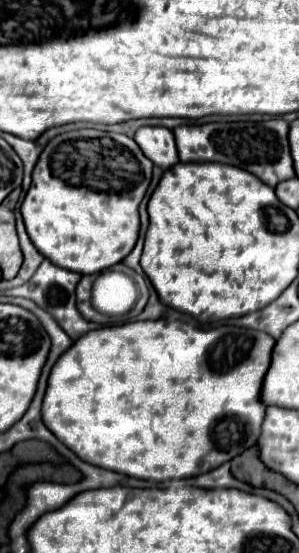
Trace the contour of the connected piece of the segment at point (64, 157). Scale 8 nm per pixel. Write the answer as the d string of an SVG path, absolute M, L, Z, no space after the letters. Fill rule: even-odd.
M76 129L56 135L48 141L32 173L32 187L22 203L22 217L28 237L46 259L62 269L72 269L80 275L100 273L120 263L136 245L140 219L138 205L150 185L152 161L144 157L134 139L98 129Z

